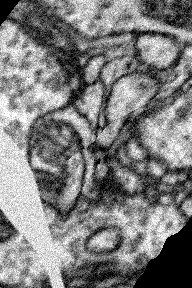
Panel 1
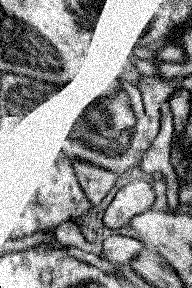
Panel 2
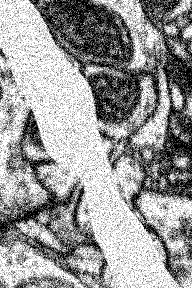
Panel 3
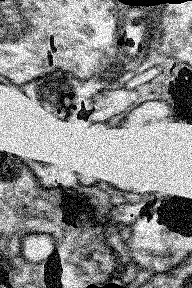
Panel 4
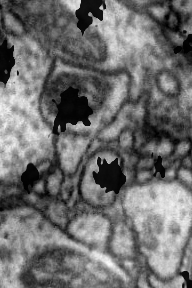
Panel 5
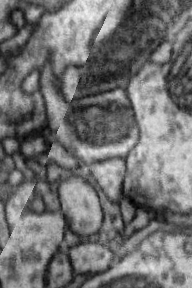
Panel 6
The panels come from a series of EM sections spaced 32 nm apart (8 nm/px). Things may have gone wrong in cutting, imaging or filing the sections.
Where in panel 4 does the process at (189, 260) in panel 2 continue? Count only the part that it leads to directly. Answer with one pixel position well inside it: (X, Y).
(161, 240)

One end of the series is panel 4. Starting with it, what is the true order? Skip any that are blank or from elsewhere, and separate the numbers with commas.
4, 1, 5, 6, 3, 2

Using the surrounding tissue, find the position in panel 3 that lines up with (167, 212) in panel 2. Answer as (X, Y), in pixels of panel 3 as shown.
(158, 190)

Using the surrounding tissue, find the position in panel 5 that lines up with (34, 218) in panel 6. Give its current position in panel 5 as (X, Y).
(148, 185)

